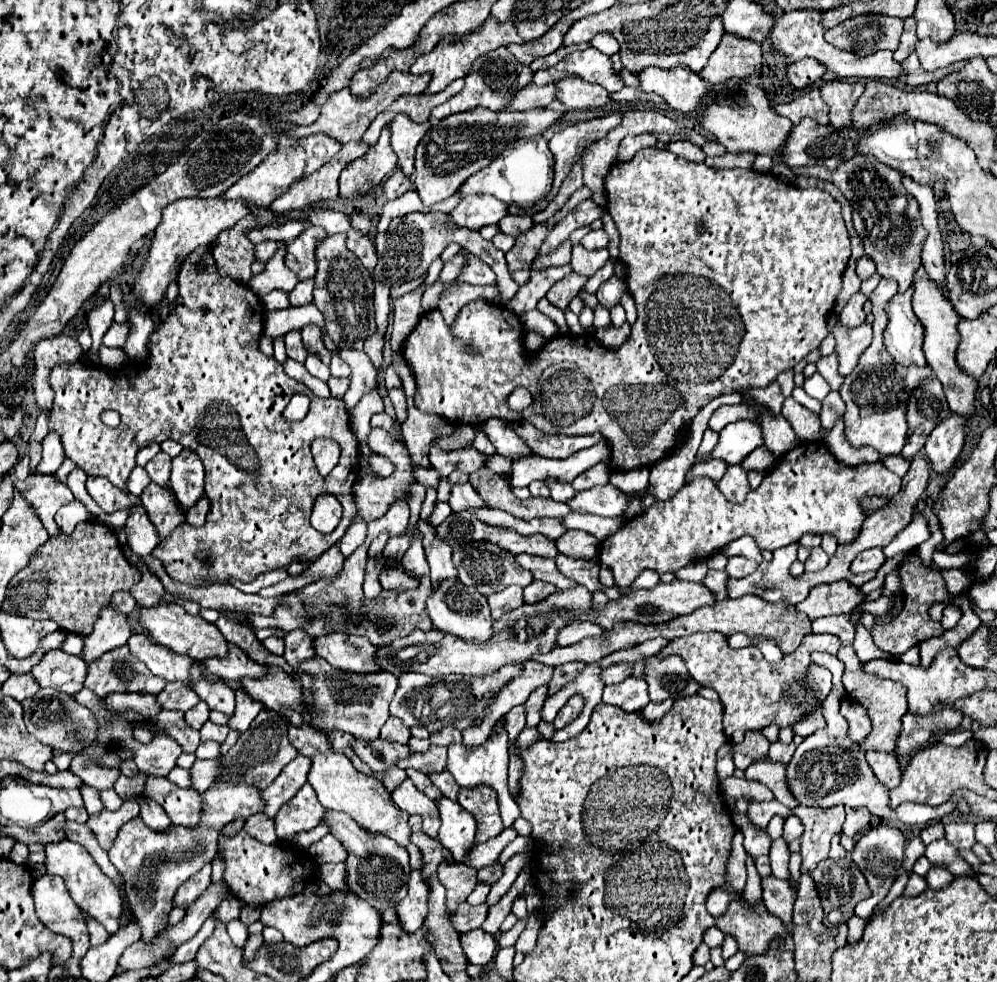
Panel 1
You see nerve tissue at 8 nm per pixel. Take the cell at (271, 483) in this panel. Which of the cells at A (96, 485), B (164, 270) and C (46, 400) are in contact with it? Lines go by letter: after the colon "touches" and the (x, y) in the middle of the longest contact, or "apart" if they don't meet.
A: touches (109, 480)
B: touches (189, 255)
C: touches (50, 382)

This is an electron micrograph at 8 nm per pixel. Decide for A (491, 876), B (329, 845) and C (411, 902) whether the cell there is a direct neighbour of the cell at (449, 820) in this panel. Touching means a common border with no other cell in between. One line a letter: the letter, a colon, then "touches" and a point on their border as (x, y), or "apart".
A: apart
B: apart
C: apart

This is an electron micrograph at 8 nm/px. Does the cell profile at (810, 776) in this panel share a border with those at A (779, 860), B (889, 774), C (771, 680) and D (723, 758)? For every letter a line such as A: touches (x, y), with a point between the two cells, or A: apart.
A: apart
B: touches (874, 773)
C: touches (823, 652)
D: apart

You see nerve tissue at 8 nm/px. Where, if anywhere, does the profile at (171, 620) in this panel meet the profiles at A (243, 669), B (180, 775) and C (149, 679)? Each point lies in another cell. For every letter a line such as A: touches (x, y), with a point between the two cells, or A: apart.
A: touches (218, 656)
B: apart
C: apart

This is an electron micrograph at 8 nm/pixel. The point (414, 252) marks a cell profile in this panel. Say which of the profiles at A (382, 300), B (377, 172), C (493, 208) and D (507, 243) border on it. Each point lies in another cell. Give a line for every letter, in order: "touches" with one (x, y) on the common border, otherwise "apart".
A: touches (383, 283)
B: apart
C: touches (458, 226)
D: touches (500, 249)

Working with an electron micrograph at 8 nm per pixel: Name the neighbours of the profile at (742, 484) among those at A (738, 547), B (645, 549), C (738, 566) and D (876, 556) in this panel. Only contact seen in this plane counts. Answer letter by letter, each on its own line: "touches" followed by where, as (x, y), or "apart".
A: apart
B: touches (727, 499)
C: apart
D: apart

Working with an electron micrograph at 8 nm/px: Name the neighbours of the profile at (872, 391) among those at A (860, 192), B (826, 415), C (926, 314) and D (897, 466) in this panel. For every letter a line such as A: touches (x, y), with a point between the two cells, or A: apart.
A: touches (892, 279)
B: touches (844, 403)
C: touches (931, 370)
D: touches (890, 455)

